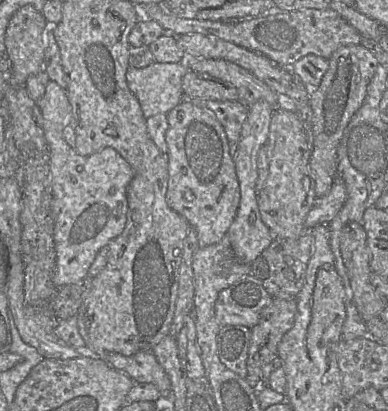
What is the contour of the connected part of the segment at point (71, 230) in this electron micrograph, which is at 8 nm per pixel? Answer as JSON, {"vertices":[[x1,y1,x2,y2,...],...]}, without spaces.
{"vertices":[[47,82,44,96,36,103,42,114,44,137,49,148,56,250,52,281,55,287,61,288,85,278,98,251,124,230,128,210,127,189,134,172,130,164,111,147,81,156,67,144,63,130,71,118,71,105,66,91,56,82]]}

